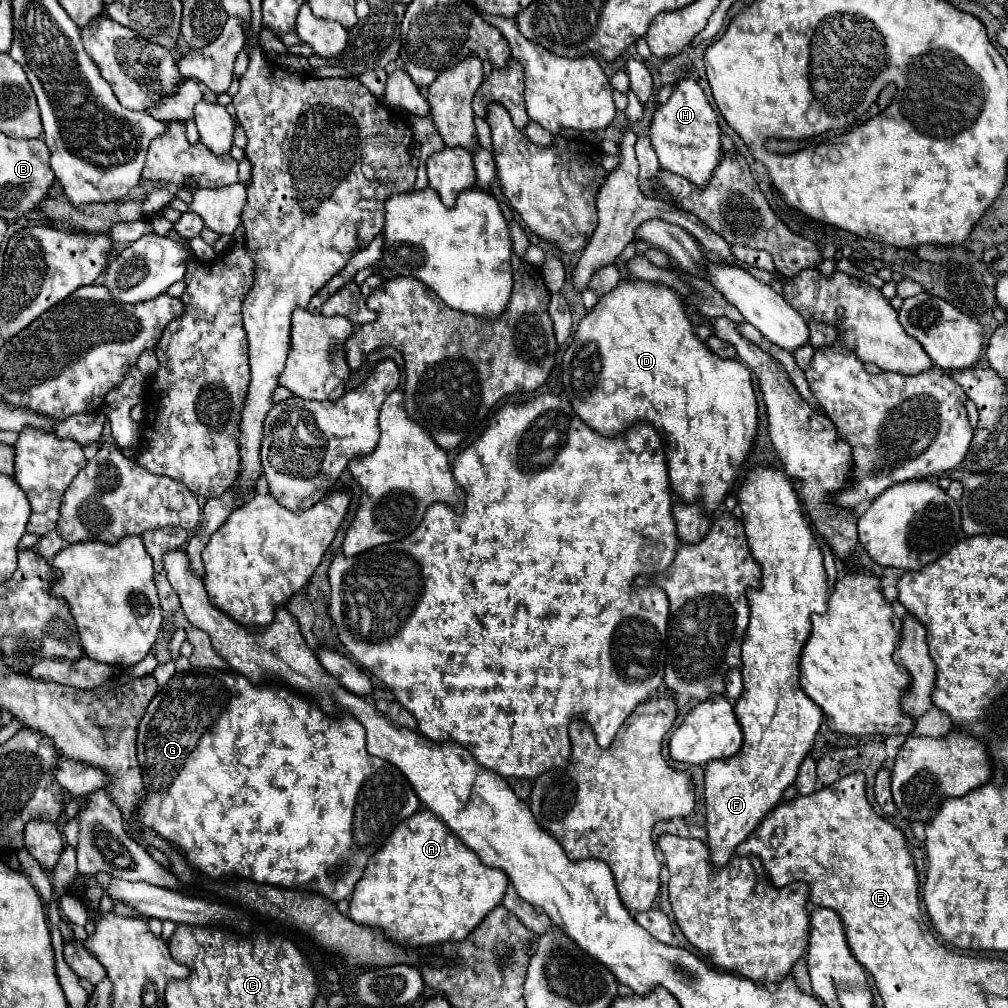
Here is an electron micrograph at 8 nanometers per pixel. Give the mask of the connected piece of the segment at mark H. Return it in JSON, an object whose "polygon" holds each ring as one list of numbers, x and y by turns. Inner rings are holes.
{"polygon":[[694,80,678,82,670,100,658,106,650,126,650,142,662,170,678,174,698,188,706,188,722,158,722,142,716,112,710,108,702,88]]}

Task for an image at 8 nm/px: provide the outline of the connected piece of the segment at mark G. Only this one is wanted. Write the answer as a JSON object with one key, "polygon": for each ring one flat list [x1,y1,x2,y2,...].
{"polygon":[[210,670,204,676,192,674,176,674,168,686,164,686,146,708,140,724,138,724,138,764,142,768,142,784,144,784,144,802,138,806,136,820,152,828,172,846,182,850,186,862,214,878,246,878,254,880,256,884,270,884,278,888,294,888,294,890,308,890,326,896,330,902,338,902,342,898,350,898,354,892,354,884,362,878,362,872,368,864,370,854,374,854,394,830,394,826,408,816,412,816,420,808,420,800,414,794,406,776,394,768,390,762,382,758,374,758,366,752,366,734,362,724,354,720,350,714,340,714,338,718,326,716,310,698,302,698,300,694,292,692,284,684,266,682,262,686,250,684,244,676,236,676,232,672,216,672]]}

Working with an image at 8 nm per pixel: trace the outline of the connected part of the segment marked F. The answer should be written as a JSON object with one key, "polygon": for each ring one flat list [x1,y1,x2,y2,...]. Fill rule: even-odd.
{"polygon":[[756,468,748,474,746,482,742,484,740,492,738,492,738,504,744,512,744,528,746,528,746,538,748,538,748,546,750,546,750,552,752,552,752,558,758,560,758,564,762,566,762,588,760,590,750,590,746,592,748,596,748,604,750,604,750,624,748,624,748,630,744,634,744,642,742,642,742,678,744,678,744,692,742,696,738,698,736,706,734,706,734,714,736,714,736,720,742,728,742,736,744,736,744,744,740,748,740,752,736,756,732,756,730,760,712,760,704,766,704,796,706,796,706,832,708,832,708,850,710,850,710,860,712,860,712,866,718,870,718,868,724,868,734,852,734,848,744,842,750,832,762,822,762,818,780,802,784,790,796,780,796,774,798,774,798,768,804,760,804,756,812,750,812,744,814,744,814,736,822,724,822,710,816,702,812,702,800,688,798,684,798,674,800,674,800,654,802,654,802,648,812,632,812,624,810,624,810,614,824,614,826,608,828,608,828,596,830,596,830,588,826,584,826,572,824,572,824,564,822,564,822,552,818,548,818,542,810,530,810,522,808,518,804,518,800,506,802,506,802,500,798,498,798,494,794,492,794,488,790,488,790,478,784,474,784,472,778,472,778,470,772,470,772,468]]}

